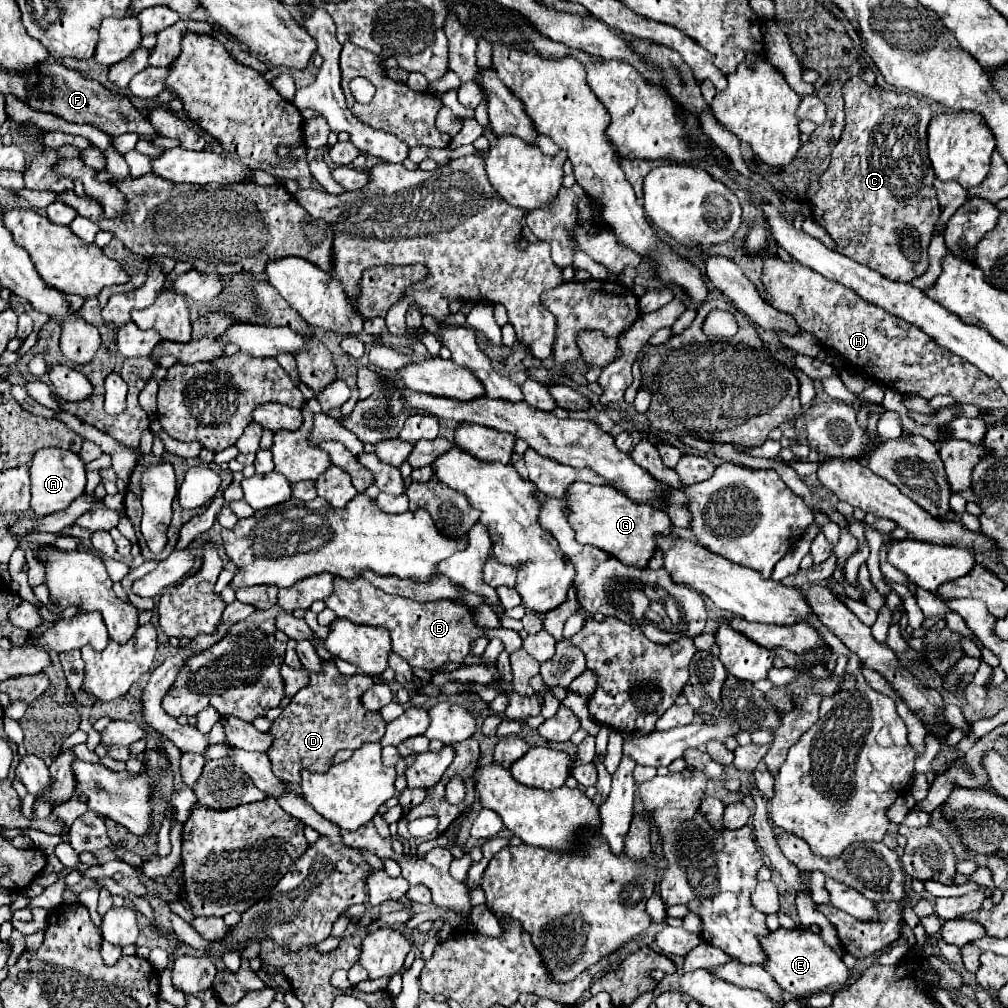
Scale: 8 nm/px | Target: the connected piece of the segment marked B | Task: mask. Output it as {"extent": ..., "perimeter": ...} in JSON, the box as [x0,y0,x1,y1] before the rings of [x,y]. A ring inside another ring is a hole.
{"extent":[324,579,522,671],"perimeter":[[[334,579],[334,593],[324,601],[338,617],[350,619],[356,625],[374,625],[386,627],[392,637],[392,649],[410,667],[420,667],[426,671],[436,671],[444,663],[460,663],[470,653],[470,643],[478,637],[498,637],[502,639],[504,649],[514,653],[522,647],[522,639],[516,631],[510,629],[480,629],[476,627],[468,607],[454,601],[430,601],[418,603],[398,595],[388,595],[370,585],[366,579]]]}

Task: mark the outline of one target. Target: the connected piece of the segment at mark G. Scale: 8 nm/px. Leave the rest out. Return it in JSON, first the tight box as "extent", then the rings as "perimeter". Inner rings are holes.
{"extent":[566,483,672,569],"perimeter":[[[574,483],[570,485],[570,495],[566,501],[570,507],[568,519],[576,531],[576,539],[614,555],[624,565],[646,569],[656,551],[656,537],[666,537],[672,533],[672,521],[662,509],[648,503],[636,503],[610,485],[602,487],[590,483]]]}

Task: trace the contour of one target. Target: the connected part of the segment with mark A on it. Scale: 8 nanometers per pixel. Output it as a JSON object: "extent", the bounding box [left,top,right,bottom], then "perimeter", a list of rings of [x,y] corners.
{"extent":[30,447,86,517],"perimeter":[[[48,447],[36,451],[30,463],[30,479],[32,479],[32,511],[38,517],[46,517],[56,511],[64,511],[74,499],[78,499],[84,493],[86,467],[76,453]]]}

